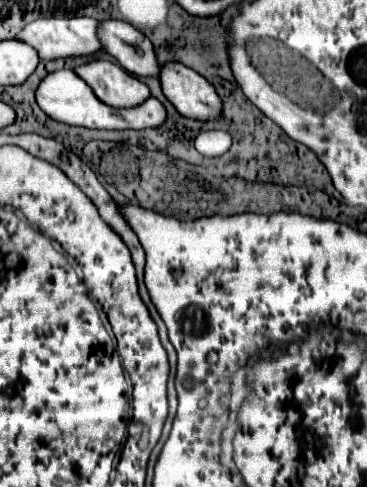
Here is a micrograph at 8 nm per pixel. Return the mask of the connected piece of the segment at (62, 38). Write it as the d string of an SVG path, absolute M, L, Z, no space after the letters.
M50 16L35 20L23 28L23 32L17 36L21 42L31 44L41 60L57 60L57 58L79 58L79 56L91 56L99 50L103 50L103 44L97 36L99 22L95 18L64 18L59 16Z

